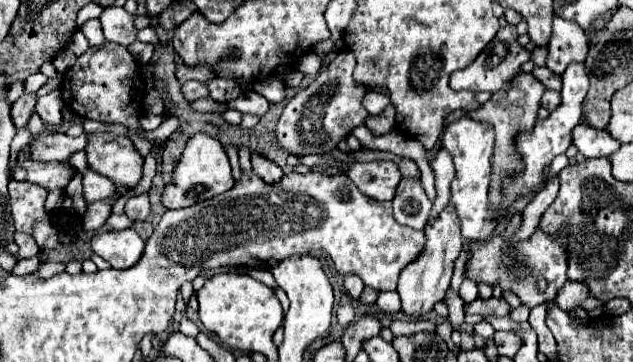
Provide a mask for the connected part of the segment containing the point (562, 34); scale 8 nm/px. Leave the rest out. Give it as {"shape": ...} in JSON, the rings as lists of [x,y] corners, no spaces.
{"shape":[[[553,17],[553,35],[547,45],[547,67],[555,75],[563,75],[567,65],[585,63],[589,37],[575,25],[575,21],[565,21]]]}

